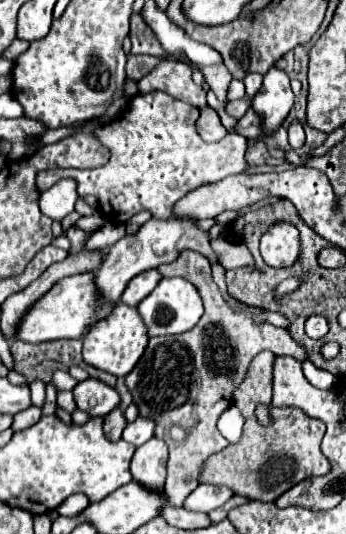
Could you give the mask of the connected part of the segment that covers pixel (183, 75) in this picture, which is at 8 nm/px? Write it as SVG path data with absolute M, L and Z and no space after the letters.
M160 62L148 76L138 82L138 90L164 90L176 100L196 108L208 106L206 90L192 80L192 70L184 62Z

